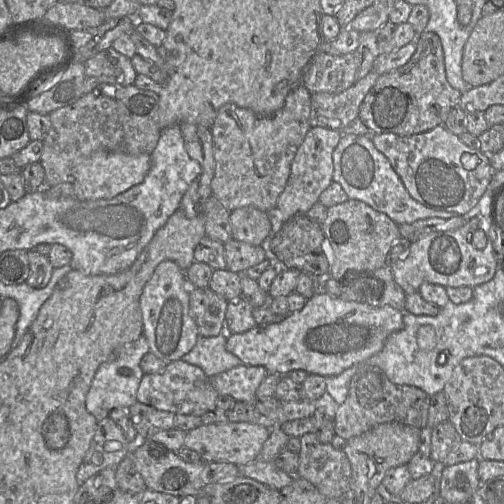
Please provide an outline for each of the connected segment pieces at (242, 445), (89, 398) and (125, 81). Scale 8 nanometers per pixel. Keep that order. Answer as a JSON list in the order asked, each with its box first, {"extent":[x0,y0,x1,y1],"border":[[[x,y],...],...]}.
[{"extent":[184,422,270,467],"border":[[[250,422],[202,424],[185,434],[184,446],[196,451],[206,463],[228,463],[238,467],[252,462],[261,452],[270,430]]]},{"extent":[85,335,149,422],"border":[[[142,335],[135,342],[120,350],[114,358],[99,366],[87,393],[85,403],[88,412],[98,422],[109,417],[109,413],[113,409],[129,409],[130,406],[137,402],[137,390],[144,375],[140,367],[140,361],[149,351],[148,343]]]},{"extent":[84,47,138,85],"border":[[[112,47],[92,56],[84,65],[86,77],[95,77],[106,84],[133,85],[138,75],[131,59]]]}]

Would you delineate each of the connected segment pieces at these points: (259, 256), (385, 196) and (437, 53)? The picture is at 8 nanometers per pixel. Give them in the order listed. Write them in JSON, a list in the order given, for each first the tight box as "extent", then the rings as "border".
[{"extent":[224,239,266,273],"border":[[[231,239],[224,243],[226,270],[235,273],[245,271],[266,259],[265,251],[261,246],[254,246],[242,241]]]},{"extent":[333,134,457,225],"border":[[[343,134],[333,151],[333,165],[333,181],[341,185],[349,199],[366,203],[398,225],[420,219],[451,219],[457,216],[454,212],[427,208],[414,200],[387,157],[374,146],[371,135]]]},{"extent":[358,31,461,136],"border":[[[424,31],[417,35],[413,42],[416,43],[416,51],[411,59],[404,66],[380,75],[360,105],[358,118],[368,127],[370,134],[395,133],[400,136],[410,136],[427,132],[443,125],[450,111],[458,107],[461,93],[447,81],[439,36]]]}]

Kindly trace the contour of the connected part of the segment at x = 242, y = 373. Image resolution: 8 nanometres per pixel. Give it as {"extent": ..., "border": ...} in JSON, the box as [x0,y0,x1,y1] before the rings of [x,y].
{"extent":[210,364,267,403],"border":[[[241,364],[210,379],[218,395],[231,396],[236,402],[251,403],[267,374],[263,366]]]}

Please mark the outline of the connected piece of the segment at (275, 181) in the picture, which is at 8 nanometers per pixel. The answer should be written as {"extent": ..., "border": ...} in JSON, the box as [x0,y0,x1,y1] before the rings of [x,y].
{"extent":[210,85,311,212],"border":[[[303,85],[297,86],[286,97],[284,106],[270,116],[261,116],[250,109],[235,104],[223,105],[210,127],[215,159],[215,171],[211,182],[212,196],[229,211],[252,207],[267,212],[276,207],[290,175],[291,163],[303,143],[310,125],[311,93]]]}

